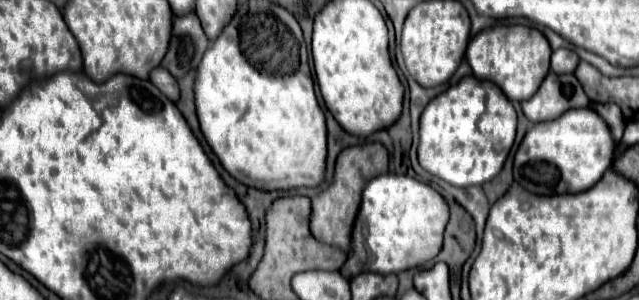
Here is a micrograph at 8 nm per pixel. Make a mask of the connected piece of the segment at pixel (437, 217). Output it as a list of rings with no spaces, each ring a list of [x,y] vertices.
[[[379,175],[375,179],[371,179],[363,191],[363,203],[355,221],[355,229],[353,229],[353,245],[351,245],[351,253],[349,259],[345,261],[341,275],[351,279],[359,273],[371,271],[371,273],[401,273],[407,269],[415,269],[431,259],[435,259],[443,247],[443,233],[449,221],[449,207],[445,203],[445,199],[429,185],[419,183],[411,177],[403,177],[403,175]]]

